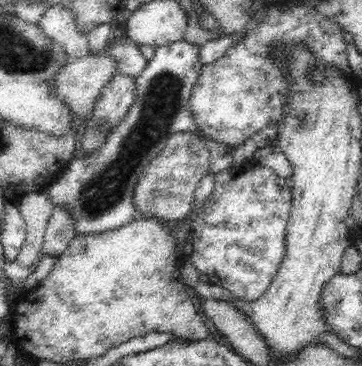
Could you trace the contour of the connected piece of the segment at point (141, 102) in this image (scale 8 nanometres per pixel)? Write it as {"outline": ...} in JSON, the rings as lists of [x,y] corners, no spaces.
{"outline":[[[185,40],[158,46],[152,60],[147,62],[144,70],[135,77],[136,98],[133,106],[124,116],[124,120],[103,139],[104,146],[96,154],[76,155],[45,187],[44,191],[52,201],[52,208],[62,205],[72,215],[76,235],[114,230],[139,217],[133,205],[133,192],[137,178],[151,159],[162,152],[171,134],[188,132],[203,140],[201,129],[195,123],[189,108],[190,90],[203,70],[199,62],[199,48],[200,46]]]}

